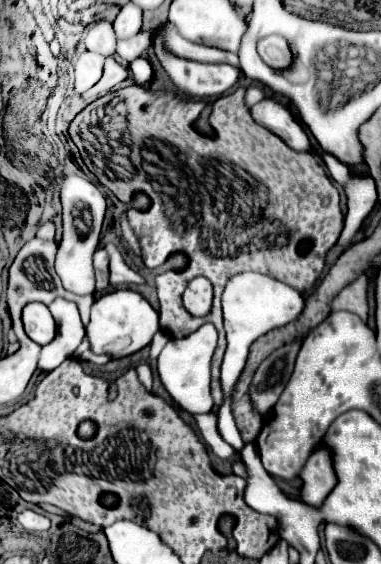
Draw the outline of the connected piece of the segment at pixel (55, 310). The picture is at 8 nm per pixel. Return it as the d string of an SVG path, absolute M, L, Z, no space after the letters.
M55 298L49 304L49 310L57 322L57 336L51 340L51 344L41 348L37 368L41 372L55 370L65 358L69 358L77 346L85 338L85 326L79 316L79 308L75 302L65 298Z

